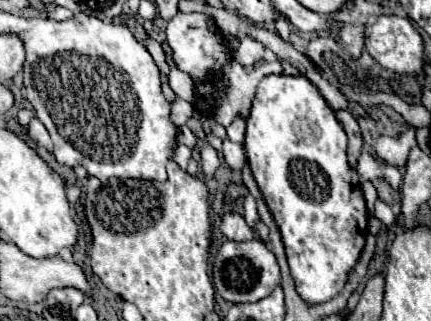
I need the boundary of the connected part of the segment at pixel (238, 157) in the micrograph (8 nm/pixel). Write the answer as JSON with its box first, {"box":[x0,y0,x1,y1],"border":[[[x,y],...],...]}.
{"box":[224,141,246,171],"border":[[[224,141],[224,159],[228,163],[230,169],[234,171],[242,171],[244,169],[244,161],[246,161],[246,153],[244,147],[240,143],[232,143],[232,141]]]}

